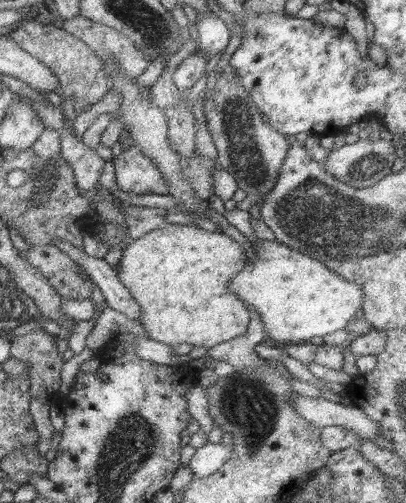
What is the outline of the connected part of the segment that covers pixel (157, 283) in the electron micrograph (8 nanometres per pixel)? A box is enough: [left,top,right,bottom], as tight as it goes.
[116,224,250,348]

